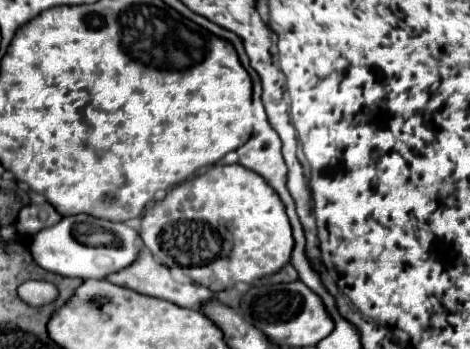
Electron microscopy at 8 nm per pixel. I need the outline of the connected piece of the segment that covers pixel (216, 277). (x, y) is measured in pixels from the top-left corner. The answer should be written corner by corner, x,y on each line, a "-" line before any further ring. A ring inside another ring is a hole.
215,164
213,168
209,168
207,172
199,174
197,178
193,178
191,182
183,182
179,186
175,186
171,192
167,192
167,196
161,200
161,202
155,202
143,216
141,220
141,230
139,230
139,236
143,240
143,244
161,260
161,264
165,264
171,272
181,272
183,276
191,278
193,282
199,282
201,286
209,288
211,292
219,292
219,290
225,290
229,286
235,286
237,282
245,282
245,284
251,284
253,280
257,278
265,278
265,276
271,276
275,272
279,272
287,262
289,262
289,250
293,248
293,236
291,236
291,226
289,226
289,220
285,218
285,208
283,208
283,202
279,200
277,192
265,182
265,178
261,178
257,172
253,170
247,170
245,166
241,164
231,164
231,166
221,166
221,164

